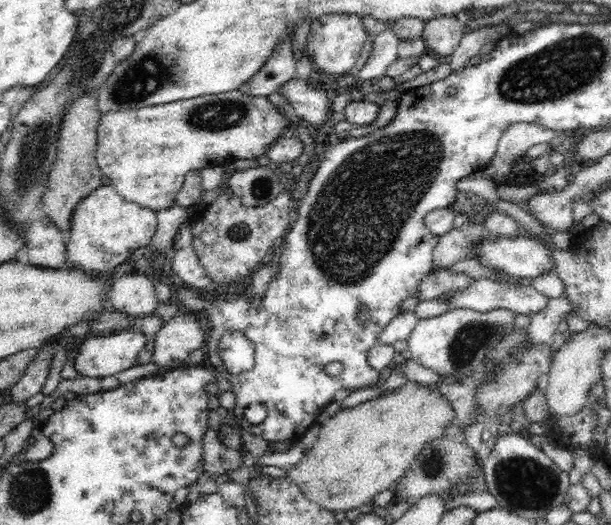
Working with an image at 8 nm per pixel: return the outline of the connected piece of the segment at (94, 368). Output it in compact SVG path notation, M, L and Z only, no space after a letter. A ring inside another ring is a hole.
M131 328L118 330L116 333L108 336L86 335L86 338L78 348L70 349L70 356L74 356L74 368L80 376L89 376L90 378L102 378L118 374L122 370L132 368L139 362L140 351L147 344L148 337L142 332L134 332Z

